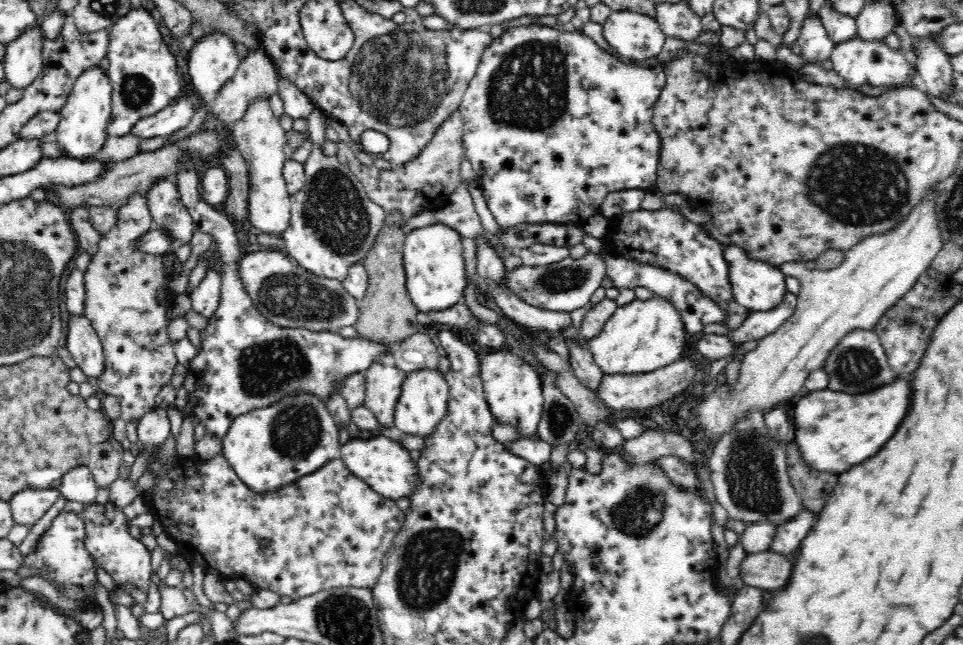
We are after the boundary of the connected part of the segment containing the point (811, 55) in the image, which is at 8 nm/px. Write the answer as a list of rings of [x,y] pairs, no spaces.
[[[808,14],[808,20],[804,22],[798,46],[800,46],[800,55],[804,64],[820,64],[830,60],[834,50],[834,43],[828,37],[823,22],[817,16]]]

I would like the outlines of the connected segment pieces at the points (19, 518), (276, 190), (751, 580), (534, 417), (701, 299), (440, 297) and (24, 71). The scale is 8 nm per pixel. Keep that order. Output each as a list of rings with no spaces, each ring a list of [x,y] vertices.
[[[57,486],[28,487],[17,492],[9,500],[15,523],[33,526],[60,498],[60,493]]]
[[[258,98],[248,112],[244,114],[242,120],[236,121],[233,125],[234,140],[246,159],[248,169],[249,193],[247,198],[247,218],[246,224],[251,228],[252,232],[266,232],[270,235],[278,236],[288,228],[291,219],[291,198],[288,192],[287,178],[284,177],[284,162],[288,160],[287,152],[284,148],[287,146],[286,131],[282,128],[281,122],[276,118],[270,110],[269,101]]]
[[[776,551],[747,553],[740,564],[740,577],[744,584],[764,591],[788,586],[794,574],[792,555]]]
[[[510,347],[491,350],[479,361],[479,376],[491,412],[498,422],[516,425],[525,438],[537,439],[536,427],[544,407],[543,383],[540,372],[524,357],[514,354]]]
[[[605,256],[602,258],[606,267],[606,275],[612,279],[613,286],[616,288],[649,288],[657,296],[662,297],[674,306],[680,313],[681,321],[685,330],[692,332],[702,332],[706,324],[720,323],[725,319],[725,312],[717,304],[711,302],[709,298],[701,295],[697,287],[691,282],[679,278],[671,272],[656,268],[651,264],[642,264],[634,260],[624,260],[620,257]]]
[[[442,221],[413,228],[404,242],[406,287],[418,312],[444,310],[463,300],[466,288],[462,235]]]
[[[38,22],[33,25],[5,47],[4,74],[12,88],[26,88],[44,68],[45,33]]]

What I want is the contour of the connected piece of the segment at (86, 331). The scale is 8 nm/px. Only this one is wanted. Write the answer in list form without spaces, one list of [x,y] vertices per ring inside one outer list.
[[[69,313],[68,320],[65,346],[86,377],[98,378],[104,368],[104,357],[103,346],[94,325],[84,314]]]

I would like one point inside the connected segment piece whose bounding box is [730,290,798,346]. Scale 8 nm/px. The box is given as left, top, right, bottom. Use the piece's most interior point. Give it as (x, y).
(756, 325)

